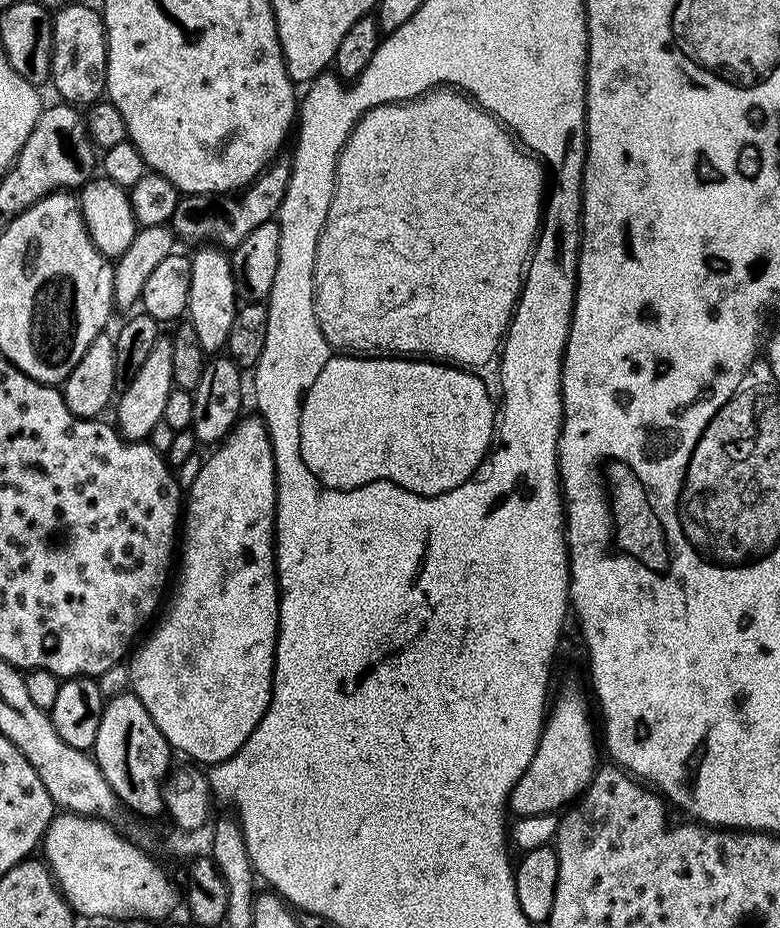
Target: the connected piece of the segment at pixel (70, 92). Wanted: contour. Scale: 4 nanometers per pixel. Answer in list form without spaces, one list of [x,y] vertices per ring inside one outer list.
[[[70,2],[65,8],[59,9],[52,18],[52,74],[50,77],[51,87],[56,87],[56,92],[61,101],[67,102],[73,106],[91,106],[101,99],[106,92],[106,70],[108,69],[108,35],[104,33],[104,17],[99,11],[96,12],[88,4],[76,4]]]

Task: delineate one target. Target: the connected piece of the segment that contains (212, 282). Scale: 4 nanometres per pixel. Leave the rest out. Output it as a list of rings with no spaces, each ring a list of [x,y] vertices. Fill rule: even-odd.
[[[200,246],[191,253],[190,298],[188,299],[187,323],[194,326],[198,342],[202,342],[205,354],[220,354],[228,347],[230,326],[238,307],[238,293],[232,261],[227,251],[216,246]]]

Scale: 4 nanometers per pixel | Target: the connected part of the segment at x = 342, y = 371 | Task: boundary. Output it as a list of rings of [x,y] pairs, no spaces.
[[[338,354],[329,357],[326,366],[322,368],[317,381],[314,383],[315,387],[307,401],[307,413],[304,416],[309,424],[315,426],[316,422],[316,431],[314,431],[314,428],[307,431],[308,445],[306,451],[309,455],[307,461],[309,466],[313,467],[315,475],[320,477],[321,481],[327,481],[328,484],[352,487],[365,481],[371,481],[375,477],[387,476],[392,481],[397,480],[401,484],[407,485],[408,489],[417,492],[441,492],[445,488],[458,485],[459,480],[464,479],[464,476],[475,468],[477,461],[491,448],[492,435],[495,432],[496,425],[494,404],[489,394],[491,391],[489,385],[484,383],[483,377],[479,377],[467,369],[461,369],[455,365],[444,365],[439,362],[427,362],[422,358],[365,357]]]

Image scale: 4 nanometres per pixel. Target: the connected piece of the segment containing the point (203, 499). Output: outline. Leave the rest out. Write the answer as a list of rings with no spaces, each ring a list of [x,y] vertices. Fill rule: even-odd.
[[[245,415],[236,421],[232,433],[220,441],[212,457],[205,459],[194,479],[194,484],[186,489],[186,503],[182,508],[182,543],[178,548],[178,572],[180,577],[175,577],[176,593],[167,601],[168,613],[164,621],[151,629],[152,637],[141,643],[131,653],[128,664],[128,676],[132,679],[130,691],[146,706],[150,718],[154,718],[154,726],[162,730],[177,753],[185,752],[189,761],[200,766],[220,764],[230,758],[254,734],[258,722],[262,722],[262,714],[270,706],[272,697],[272,671],[276,665],[276,633],[280,630],[280,585],[276,579],[276,463],[272,453],[272,439],[268,428],[259,415]]]

